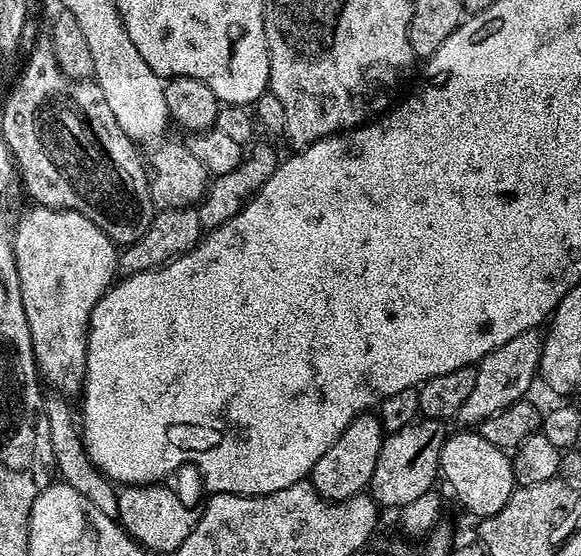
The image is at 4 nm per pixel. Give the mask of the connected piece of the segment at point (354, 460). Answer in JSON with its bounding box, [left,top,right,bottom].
[311,415,383,502]

